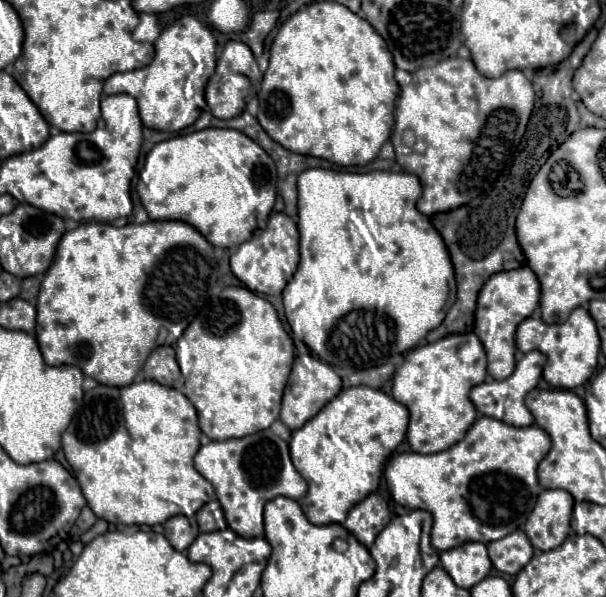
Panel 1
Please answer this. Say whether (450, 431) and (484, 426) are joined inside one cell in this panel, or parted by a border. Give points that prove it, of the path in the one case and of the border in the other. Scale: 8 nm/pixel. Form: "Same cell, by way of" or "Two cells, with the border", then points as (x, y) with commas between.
Two cells, with the border (412, 450), (415, 453), (422, 454), (446, 451), (449, 447), (456, 445), (465, 438), (467, 431), (473, 426), (479, 415)

